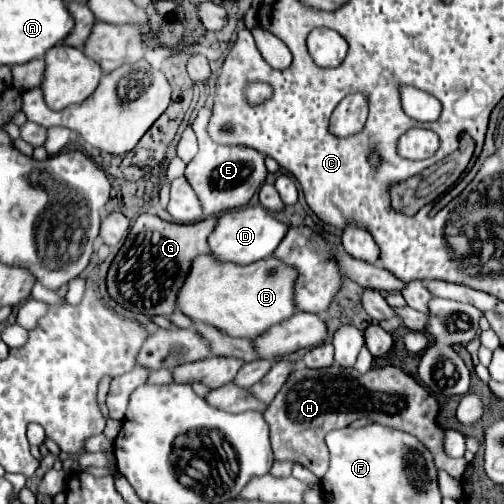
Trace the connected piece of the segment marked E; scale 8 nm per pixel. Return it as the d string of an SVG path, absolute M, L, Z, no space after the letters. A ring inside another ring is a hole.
M201 108L197 118L193 120L193 130L199 140L199 152L185 168L185 178L191 184L191 188L195 190L195 194L199 196L205 218L221 214L225 210L245 206L267 178L263 154L259 154L257 150L251 150L247 146L225 146L225 144L215 144L211 140L207 128L203 128L203 126L207 126L209 118L211 118L211 110Z

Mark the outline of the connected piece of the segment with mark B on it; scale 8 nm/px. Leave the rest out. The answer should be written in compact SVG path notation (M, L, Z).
M197 256L191 264L191 272L179 290L177 308L193 320L213 324L221 332L243 338L257 338L271 326L287 320L295 308L295 280L293 268L277 260L275 256L263 258L255 264L235 266L231 262L219 262L215 256Z

